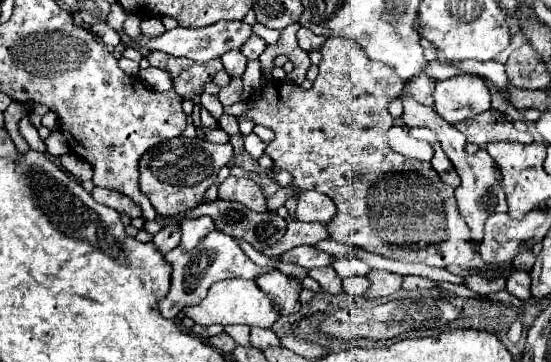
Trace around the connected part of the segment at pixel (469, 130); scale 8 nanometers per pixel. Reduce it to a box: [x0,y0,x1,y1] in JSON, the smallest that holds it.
[456,111,532,145]

